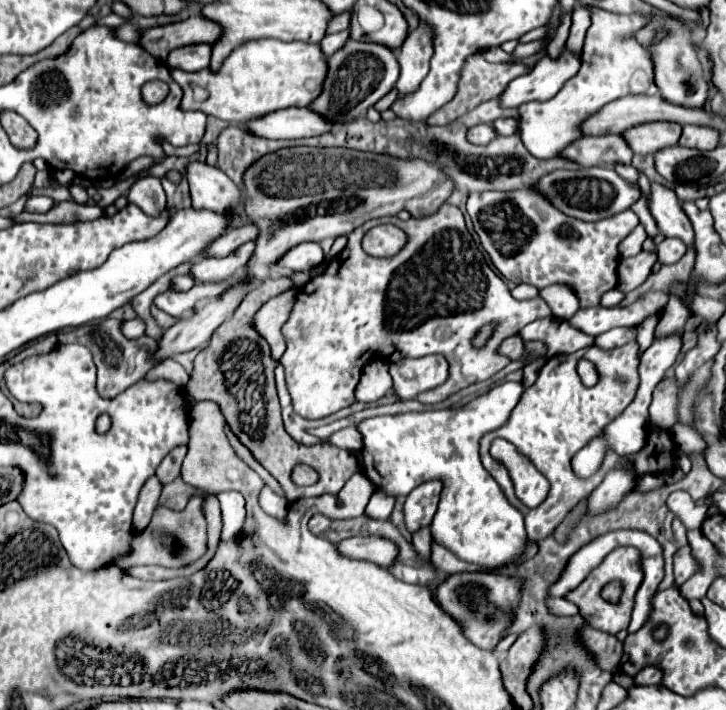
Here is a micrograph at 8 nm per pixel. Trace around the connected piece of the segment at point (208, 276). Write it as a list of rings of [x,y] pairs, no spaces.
[[[246,242],[242,244],[236,252],[224,256],[224,258],[214,258],[214,256],[206,256],[206,258],[200,258],[198,262],[192,264],[190,268],[190,274],[196,282],[200,284],[206,284],[206,282],[220,282],[220,280],[226,280],[230,278],[236,270],[244,268],[246,262],[250,260],[254,252],[254,242]]]

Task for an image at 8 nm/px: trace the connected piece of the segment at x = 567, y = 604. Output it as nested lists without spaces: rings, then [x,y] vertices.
[[[550,598],[548,608],[550,608],[550,614],[554,616],[576,616],[578,614],[578,606],[566,598]]]

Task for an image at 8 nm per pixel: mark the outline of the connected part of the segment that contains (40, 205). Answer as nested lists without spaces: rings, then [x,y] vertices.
[[[30,196],[26,206],[24,206],[24,212],[48,212],[56,202],[52,198],[46,198],[46,196]]]

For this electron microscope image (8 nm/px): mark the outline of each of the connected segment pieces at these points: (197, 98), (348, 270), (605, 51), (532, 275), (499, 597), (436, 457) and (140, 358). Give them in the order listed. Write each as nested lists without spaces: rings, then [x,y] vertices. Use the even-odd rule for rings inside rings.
[[[274,38],[240,44],[222,62],[218,72],[212,72],[210,68],[200,72],[172,70],[172,78],[184,92],[180,110],[200,110],[230,124],[244,124],[252,118],[262,118],[268,112],[290,106],[308,106],[320,94],[324,76],[326,60],[318,44],[282,42]]]
[[[446,202],[434,216],[410,218],[406,222],[396,216],[388,216],[358,226],[358,230],[348,236],[346,248],[326,266],[326,270],[298,290],[290,318],[282,326],[286,352],[282,354],[280,364],[284,366],[286,386],[292,396],[292,406],[296,404],[296,414],[300,414],[302,418],[324,418],[356,402],[354,390],[360,378],[360,370],[368,360],[386,356],[386,360],[390,362],[392,356],[422,358],[426,354],[442,354],[450,364],[448,380],[442,386],[418,396],[420,402],[434,404],[446,400],[450,394],[470,384],[488,380],[492,374],[502,370],[510,360],[496,352],[500,342],[508,336],[518,334],[526,324],[548,316],[552,316],[552,312],[542,298],[524,302],[512,298],[506,282],[492,272],[482,252],[474,244],[470,232],[466,230],[462,212]],[[380,220],[388,220],[408,234],[408,244],[392,258],[372,258],[360,246],[362,234],[366,234],[372,226],[378,226]],[[486,324],[494,324],[494,332],[488,342],[480,350],[476,350],[472,346],[472,340],[476,332]]]
[[[590,8],[592,26],[586,32],[584,52],[582,52],[582,68],[574,78],[570,78],[562,90],[550,100],[544,102],[526,102],[518,108],[520,114],[520,138],[534,158],[546,160],[554,158],[564,146],[582,138],[580,124],[590,114],[600,110],[604,104],[628,96],[628,94],[646,94],[654,96],[658,92],[654,84],[654,64],[646,46],[638,44],[630,36],[648,26],[648,18],[640,14],[620,16],[600,8]]]
[[[534,184],[508,192],[474,192],[468,196],[466,212],[492,264],[506,280],[532,284],[536,288],[566,284],[574,290],[582,308],[598,306],[602,294],[616,288],[620,262],[618,244],[638,226],[638,216],[632,210],[598,222],[570,218],[556,206],[550,206],[550,202],[534,190]]]
[[[462,572],[450,574],[450,578],[438,588],[438,600],[446,614],[458,620],[464,634],[480,648],[492,650],[500,634],[510,626],[514,606],[520,602],[520,580],[506,574],[484,574],[484,572]]]
[[[506,382],[506,384],[494,386],[486,394],[470,400],[468,404],[460,408],[376,416],[358,424],[358,430],[364,436],[364,448],[360,452],[364,472],[376,488],[382,488],[384,492],[392,496],[402,496],[402,494],[406,496],[420,482],[440,480],[444,484],[444,490],[442,490],[438,512],[434,516],[434,538],[438,540],[438,544],[452,550],[458,558],[486,566],[486,568],[498,568],[498,566],[508,564],[510,566],[508,572],[516,568],[516,560],[524,550],[524,542],[526,542],[524,518],[514,506],[508,504],[498,482],[484,470],[480,462],[480,454],[476,452],[476,446],[486,432],[500,428],[508,420],[510,410],[518,404],[522,392],[524,392],[524,386],[520,382]]]
[[[104,318],[104,320],[90,322],[90,324],[78,326],[78,328],[66,328],[62,332],[58,332],[58,342],[60,344],[78,342],[78,344],[84,344],[90,348],[90,352],[94,354],[96,370],[98,370],[98,392],[102,398],[114,398],[122,390],[132,386],[134,382],[142,380],[142,376],[152,368],[150,356],[158,348],[158,342],[148,336],[128,340],[120,332],[120,320],[114,320],[114,318]]]

